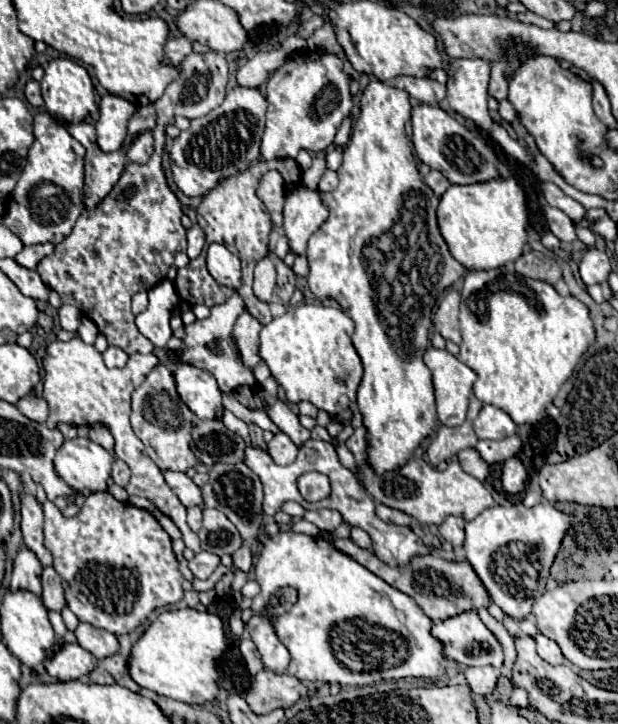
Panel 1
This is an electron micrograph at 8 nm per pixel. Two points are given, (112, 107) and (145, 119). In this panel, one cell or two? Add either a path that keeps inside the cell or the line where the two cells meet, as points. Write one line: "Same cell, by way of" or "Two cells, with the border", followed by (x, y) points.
Two cells, with the border (123, 148), (124, 141), (126, 140), (128, 134), (129, 120), (131, 120), (133, 114), (136, 114), (137, 108)

